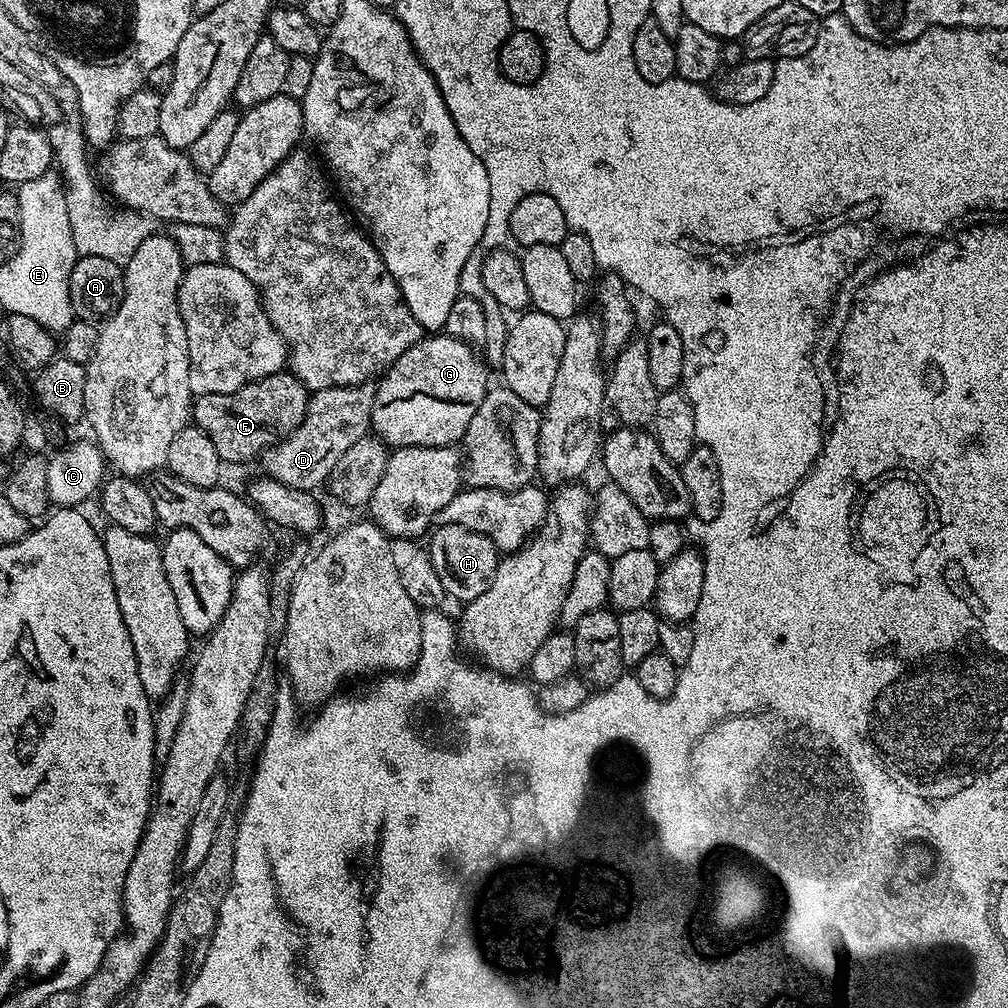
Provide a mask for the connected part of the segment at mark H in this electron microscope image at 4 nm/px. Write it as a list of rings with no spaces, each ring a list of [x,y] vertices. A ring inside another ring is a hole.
[[[457,524],[439,525],[431,536],[432,541],[426,545],[426,551],[430,562],[434,562],[434,574],[438,574],[438,578],[442,578],[445,593],[451,599],[453,596],[454,599],[460,600],[459,602],[478,598],[478,594],[482,594],[482,590],[486,590],[486,586],[490,586],[496,573],[496,567],[499,566],[502,559],[494,542],[490,542],[490,538],[486,538],[486,534],[466,530],[466,526]]]

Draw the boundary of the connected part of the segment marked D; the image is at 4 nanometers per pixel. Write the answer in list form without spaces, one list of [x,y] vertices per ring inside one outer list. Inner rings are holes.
[[[355,384],[352,388],[317,388],[311,393],[306,418],[290,436],[264,449],[263,475],[298,490],[316,490],[334,470],[334,462],[358,442],[369,435],[372,426],[372,407],[376,384]]]

